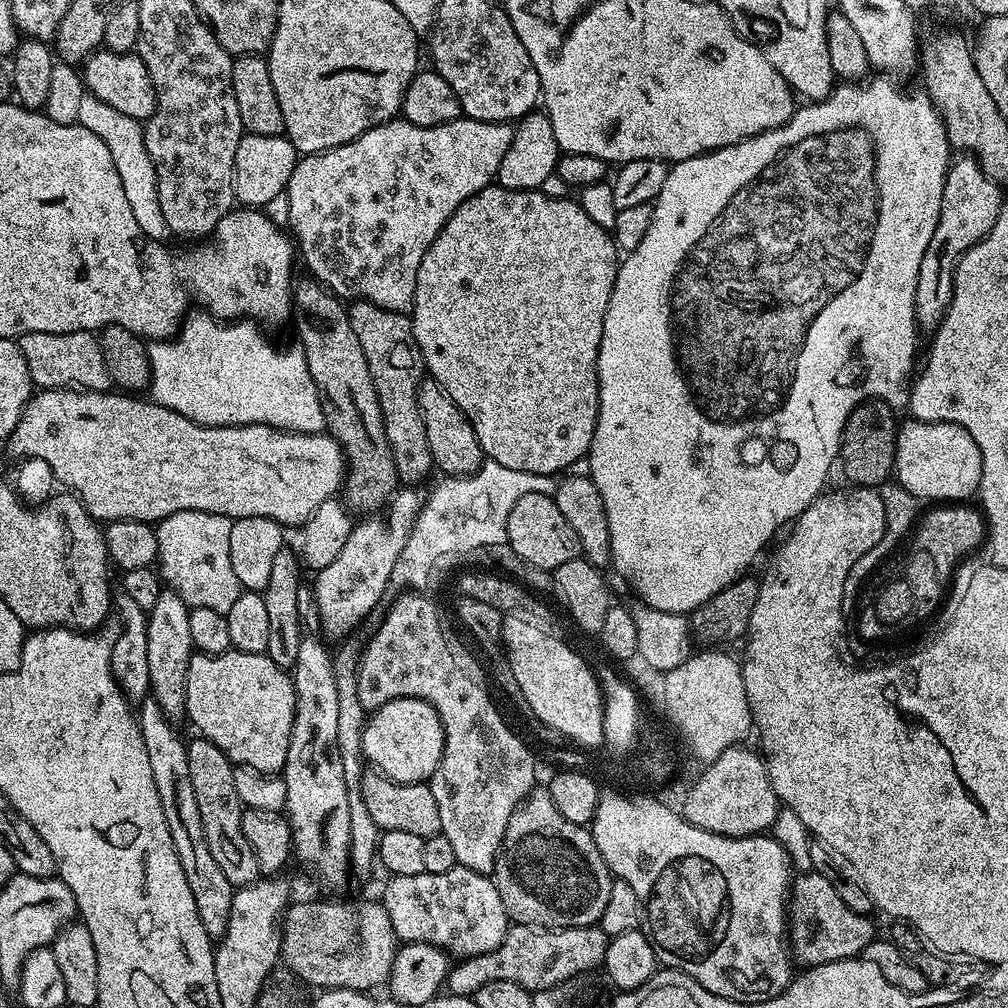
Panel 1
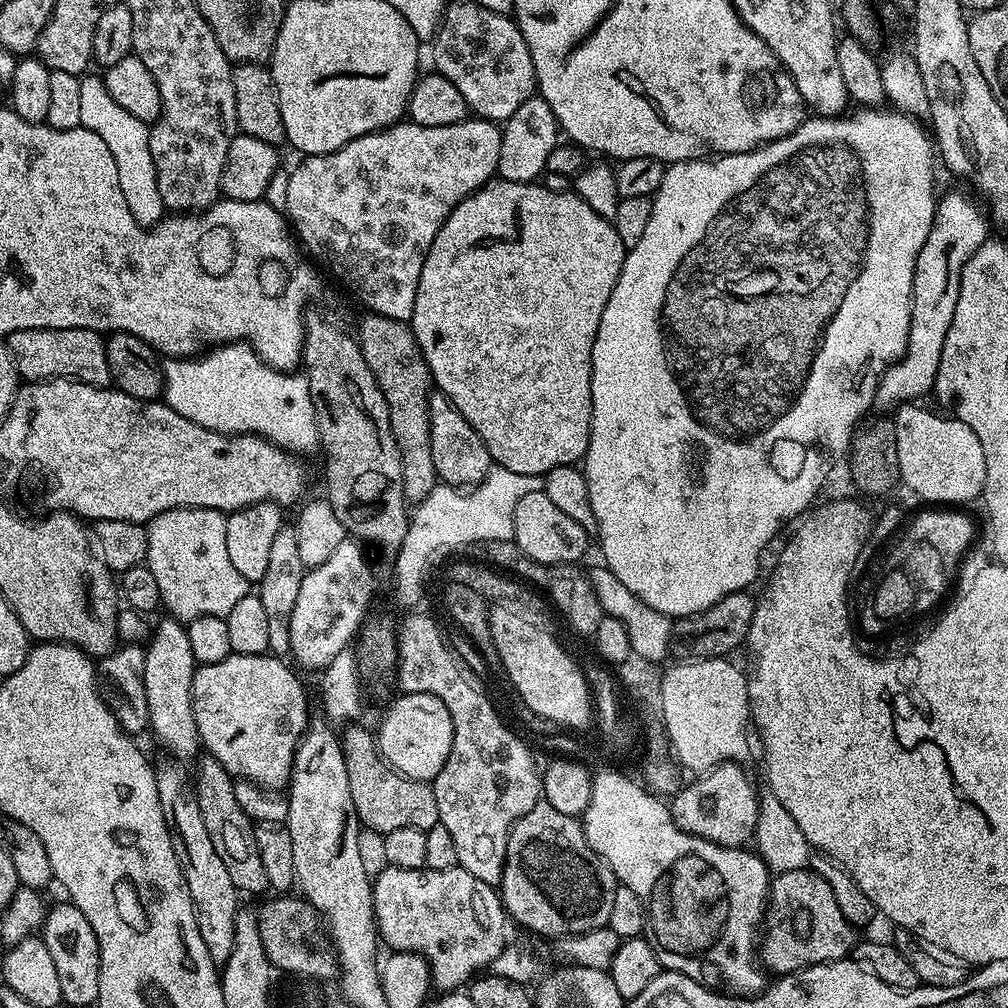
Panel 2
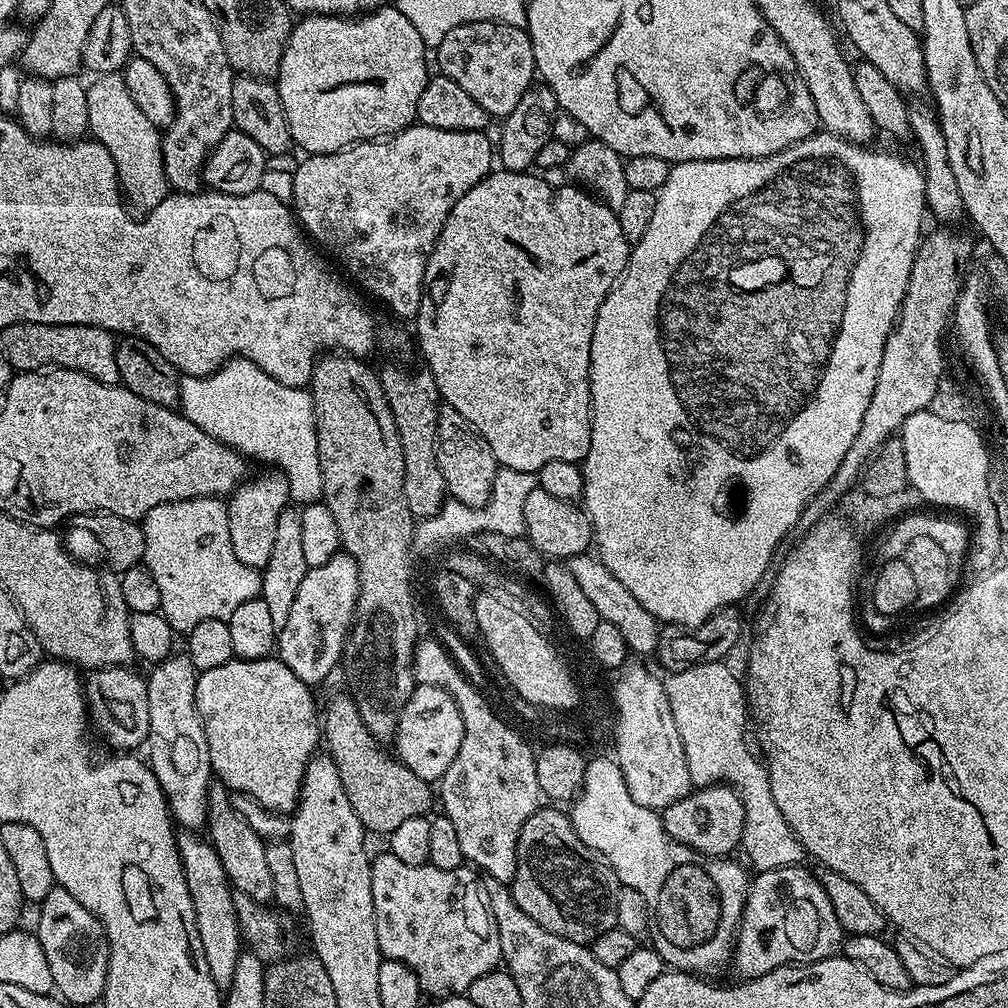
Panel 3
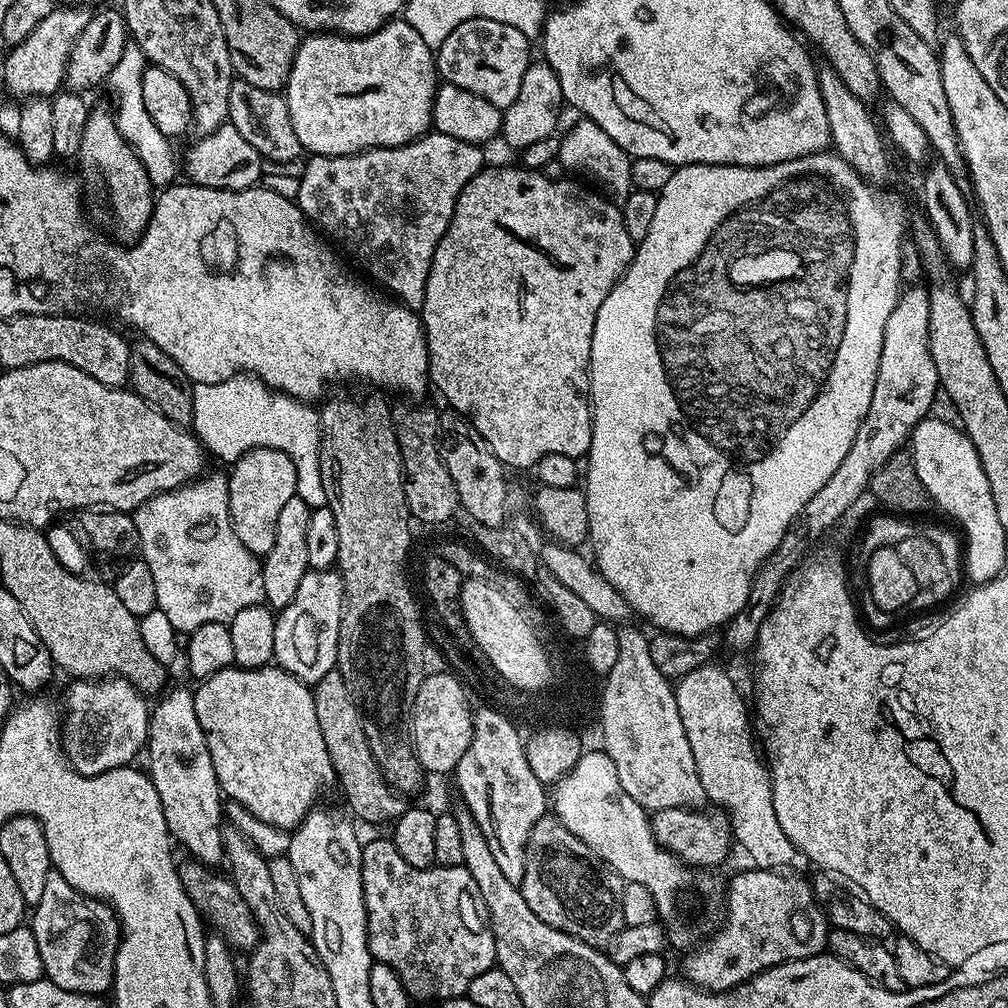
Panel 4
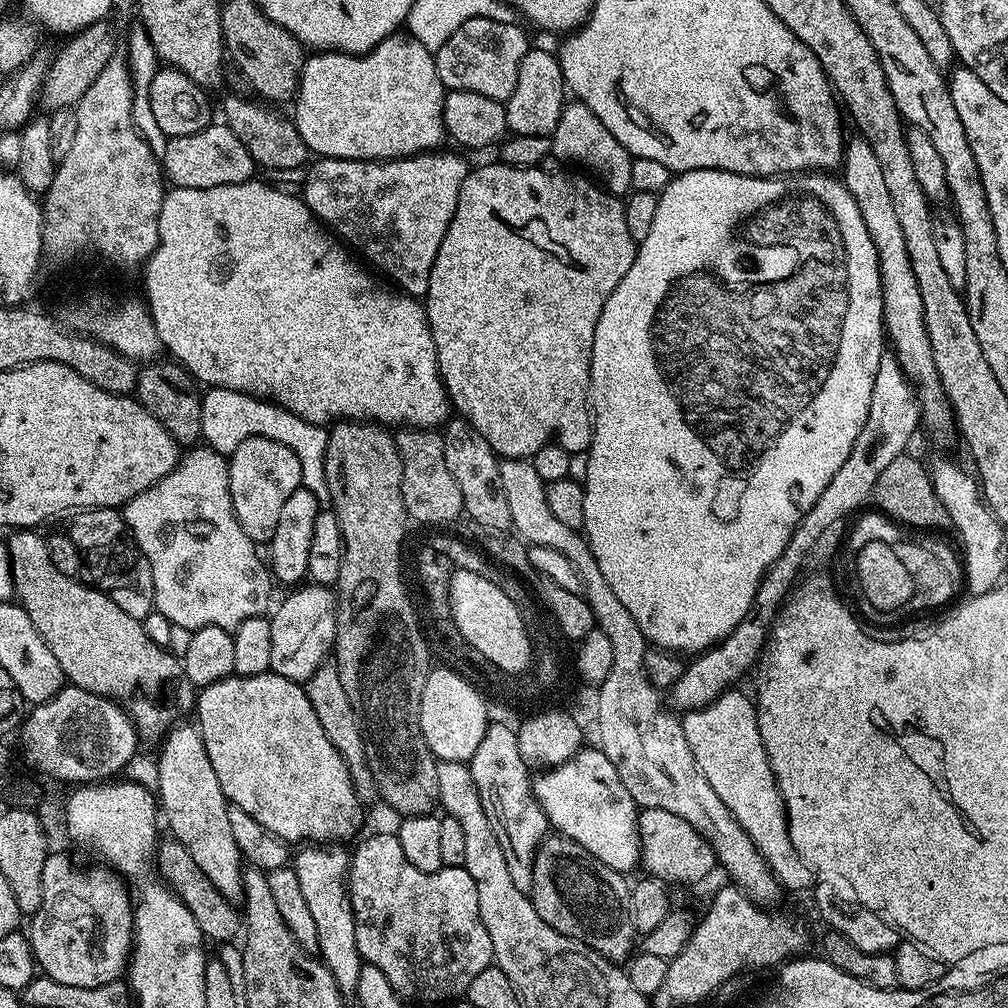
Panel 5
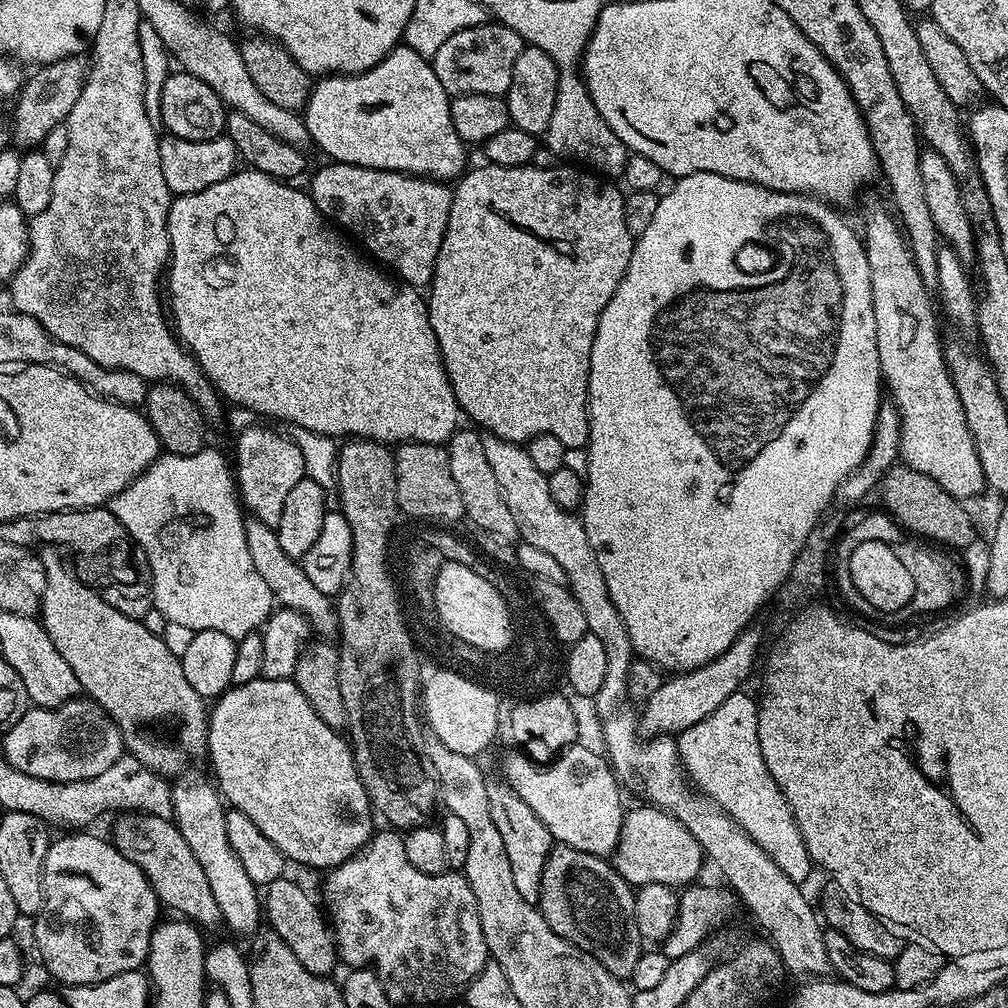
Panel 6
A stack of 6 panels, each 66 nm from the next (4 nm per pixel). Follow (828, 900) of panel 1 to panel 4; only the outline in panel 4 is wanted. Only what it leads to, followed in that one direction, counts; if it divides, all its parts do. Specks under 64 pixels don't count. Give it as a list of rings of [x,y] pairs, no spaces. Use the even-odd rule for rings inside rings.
[[[751,870],[752,872],[740,872],[732,881],[727,881],[726,884],[726,899],[724,902],[724,915],[722,923],[703,944],[691,949],[687,953],[688,956],[684,960],[684,972],[682,972],[683,979],[687,980],[689,984],[695,984],[697,988],[702,988],[706,992],[728,992],[732,988],[737,988],[739,984],[745,984],[747,980],[753,980],[759,972],[770,970],[779,964],[785,964],[791,960],[805,960],[811,956],[821,955],[828,947],[828,933],[830,925],[828,917],[824,915],[820,909],[820,903],[816,901],[816,895],[812,893],[811,883],[807,879],[803,880],[803,875],[789,874],[784,870]]]

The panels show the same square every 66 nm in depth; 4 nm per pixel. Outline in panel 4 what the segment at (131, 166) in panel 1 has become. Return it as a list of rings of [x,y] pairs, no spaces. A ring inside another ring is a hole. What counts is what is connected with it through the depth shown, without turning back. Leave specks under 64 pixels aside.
[[[129,43],[126,50],[122,50],[122,58],[118,66],[108,75],[106,81],[107,87],[112,87],[112,92],[116,95],[116,108],[114,115],[116,125],[122,134],[122,138],[127,144],[136,151],[146,174],[150,178],[153,189],[163,190],[177,179],[176,168],[178,172],[178,156],[172,153],[172,144],[169,137],[150,118],[150,110],[146,106],[146,101],[142,99],[142,78],[146,61],[142,50],[137,44]]]

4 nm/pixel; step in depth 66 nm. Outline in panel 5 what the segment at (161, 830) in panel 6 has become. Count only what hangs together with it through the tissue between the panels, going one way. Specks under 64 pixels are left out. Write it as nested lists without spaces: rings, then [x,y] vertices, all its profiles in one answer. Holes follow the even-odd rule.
[[[171,838],[161,839],[156,850],[155,863],[158,865],[158,872],[160,868],[159,879],[179,896],[186,910],[194,914],[194,922],[198,922],[198,930],[202,930],[205,938],[209,941],[216,940],[217,945],[239,945],[243,941],[244,917],[241,909],[233,901],[227,900],[216,889],[214,882],[206,878],[206,874],[202,874],[202,869],[194,863],[194,858],[190,858],[190,853],[186,846],[182,846],[182,842]]]

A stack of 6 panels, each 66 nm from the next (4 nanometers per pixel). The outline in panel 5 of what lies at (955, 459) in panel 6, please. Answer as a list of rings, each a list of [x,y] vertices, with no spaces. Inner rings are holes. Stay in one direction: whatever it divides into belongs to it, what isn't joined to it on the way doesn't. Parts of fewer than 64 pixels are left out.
[[[863,138],[855,139],[849,139],[844,145],[842,179],[862,210],[866,230],[880,259],[880,276],[884,279],[884,327],[887,343],[896,361],[900,363],[901,370],[918,389],[923,427],[925,429],[928,427],[932,432],[953,431],[952,405],[948,403],[948,396],[944,392],[944,387],[940,385],[934,362],[934,350],[931,349],[924,321],[922,294],[918,294],[918,282],[914,278],[910,258],[906,254],[906,238],[902,238],[902,226],[898,226],[898,217],[894,215],[894,202],[890,199],[886,187],[882,165],[878,162],[874,150],[870,148],[870,142]]]

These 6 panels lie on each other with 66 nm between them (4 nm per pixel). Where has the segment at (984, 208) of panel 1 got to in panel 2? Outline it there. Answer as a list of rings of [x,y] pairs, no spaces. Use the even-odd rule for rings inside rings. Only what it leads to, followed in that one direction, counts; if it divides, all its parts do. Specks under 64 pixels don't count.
[[[948,192],[939,197],[930,234],[926,242],[922,242],[914,270],[906,350],[902,359],[884,369],[874,401],[877,409],[895,410],[920,398],[916,396],[924,396],[927,392],[929,395],[935,389],[938,362],[942,362],[942,342],[946,342],[946,330],[950,330],[950,322],[954,322],[954,306],[958,306],[962,270],[970,257],[990,238],[989,213],[981,207],[977,197],[972,196],[964,192]]]

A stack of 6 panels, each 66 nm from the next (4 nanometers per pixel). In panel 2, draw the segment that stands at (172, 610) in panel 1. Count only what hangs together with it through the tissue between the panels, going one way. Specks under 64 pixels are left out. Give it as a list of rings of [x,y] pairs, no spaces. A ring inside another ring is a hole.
[[[175,618],[163,619],[154,624],[150,639],[144,648],[144,681],[150,732],[156,735],[157,742],[168,751],[165,753],[169,757],[195,757],[202,748],[192,709],[192,683],[198,665],[194,658],[194,650],[190,650],[187,627]]]

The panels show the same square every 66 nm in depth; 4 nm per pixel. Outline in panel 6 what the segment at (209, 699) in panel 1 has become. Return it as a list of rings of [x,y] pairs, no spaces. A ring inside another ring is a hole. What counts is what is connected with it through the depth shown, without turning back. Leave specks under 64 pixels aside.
[[[261,678],[237,684],[215,697],[213,704],[206,756],[212,759],[211,775],[218,791],[231,807],[242,810],[291,863],[331,870],[363,850],[374,835],[374,809],[356,769],[351,743],[314,714],[314,706],[306,702],[306,694],[298,690],[295,680]]]

